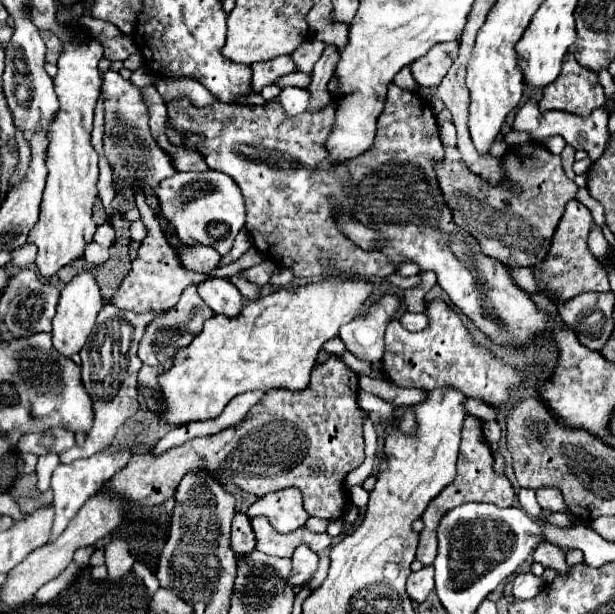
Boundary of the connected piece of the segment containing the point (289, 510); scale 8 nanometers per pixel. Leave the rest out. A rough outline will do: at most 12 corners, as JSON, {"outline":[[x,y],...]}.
{"outline":[[281,489],[257,499],[247,515],[267,517],[281,533],[303,527],[301,491]]}

